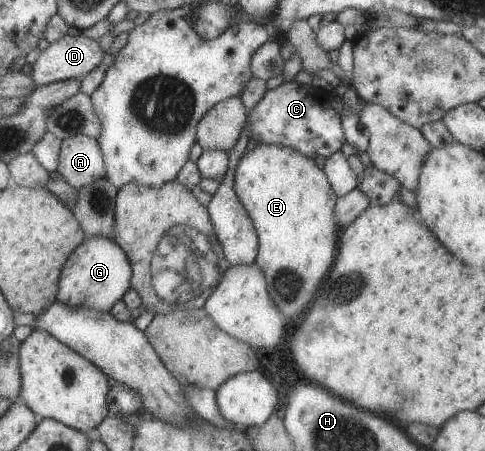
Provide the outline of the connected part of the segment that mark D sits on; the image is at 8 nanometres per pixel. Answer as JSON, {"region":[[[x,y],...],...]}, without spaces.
{"region":[[[80,34],[63,36],[41,51],[39,58],[31,64],[29,74],[35,86],[43,86],[73,78],[83,79],[103,61],[105,51],[97,40]]]}

